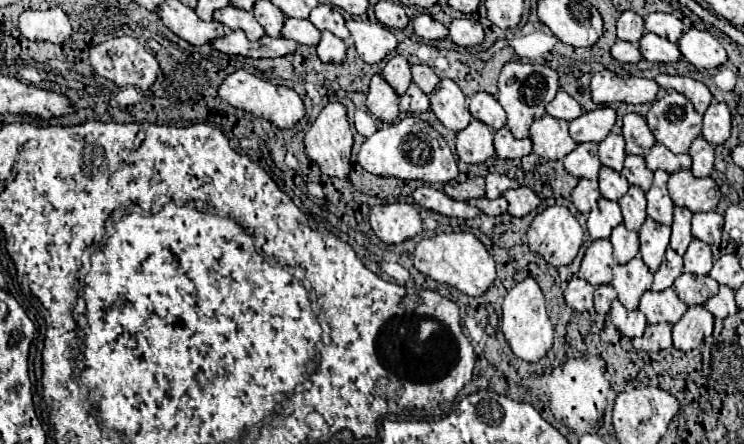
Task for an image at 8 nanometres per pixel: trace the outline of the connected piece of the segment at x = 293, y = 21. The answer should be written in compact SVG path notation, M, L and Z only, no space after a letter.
M287 18L281 36L307 46L317 46L321 40L321 32L309 20L299 20L299 18Z

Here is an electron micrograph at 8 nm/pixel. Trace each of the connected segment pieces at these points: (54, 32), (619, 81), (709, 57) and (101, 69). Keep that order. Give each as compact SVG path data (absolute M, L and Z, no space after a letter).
M49 8L45 12L41 10L25 10L19 16L19 30L27 40L35 40L35 42L53 42L53 44L63 44L71 38L71 24L67 14L61 8Z
M601 70L591 80L591 98L597 104L651 104L657 98L657 92L659 86L655 80L641 76L617 76L611 70Z
M689 28L679 40L679 50L695 68L717 68L727 60L725 48L707 30Z
M121 36L121 38L113 38L113 40L107 40L107 42L101 42L97 46L91 48L89 52L89 62L93 66L93 70L115 82L117 86L137 86L141 90L149 90L159 74L159 62L155 60L155 56L137 40L137 38L131 38L131 36Z

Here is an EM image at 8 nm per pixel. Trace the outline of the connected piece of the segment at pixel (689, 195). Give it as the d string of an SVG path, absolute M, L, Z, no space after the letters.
M679 170L669 178L669 196L675 206L709 212L717 208L721 192L713 178L695 178L691 170Z

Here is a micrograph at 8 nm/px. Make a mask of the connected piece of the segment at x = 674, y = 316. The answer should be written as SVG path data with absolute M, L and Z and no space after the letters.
M669 286L663 292L653 292L647 290L641 296L639 302L639 310L647 316L649 324L657 324L657 322L669 322L675 324L687 310L687 304L679 300L677 292L673 286Z

